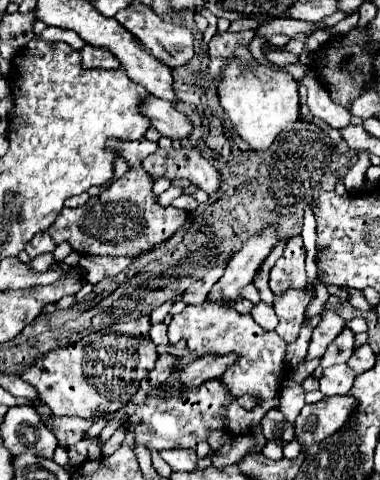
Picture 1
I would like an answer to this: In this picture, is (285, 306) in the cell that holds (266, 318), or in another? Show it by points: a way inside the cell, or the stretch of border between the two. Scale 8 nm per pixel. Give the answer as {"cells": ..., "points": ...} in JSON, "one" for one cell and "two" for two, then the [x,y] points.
{"cells":"two","points":[[274,307],[276,316],[278,316],[279,318],[279,324],[276,326],[275,331]]}

